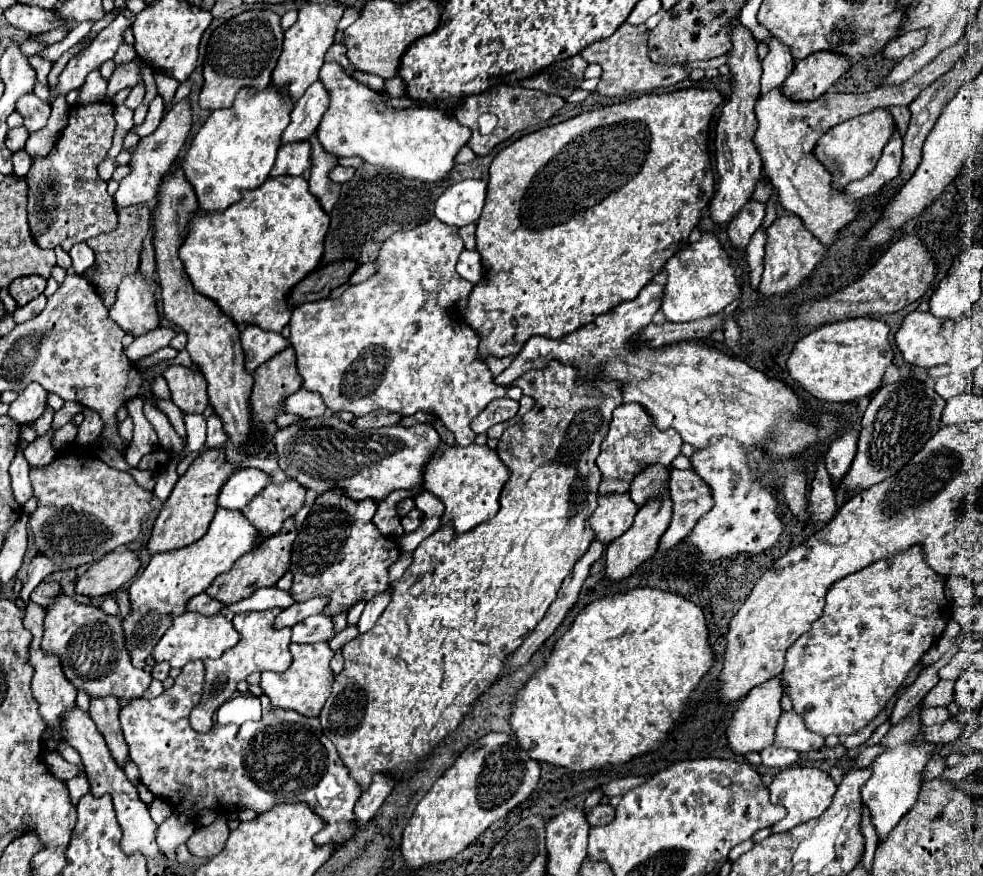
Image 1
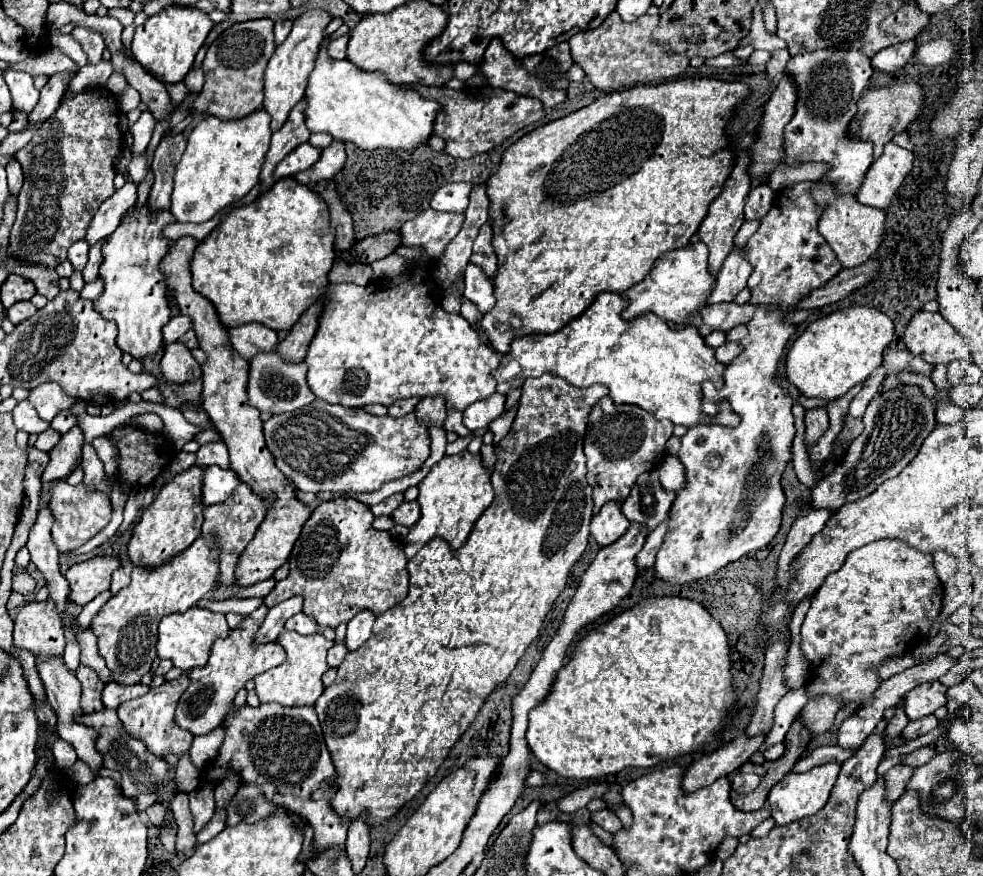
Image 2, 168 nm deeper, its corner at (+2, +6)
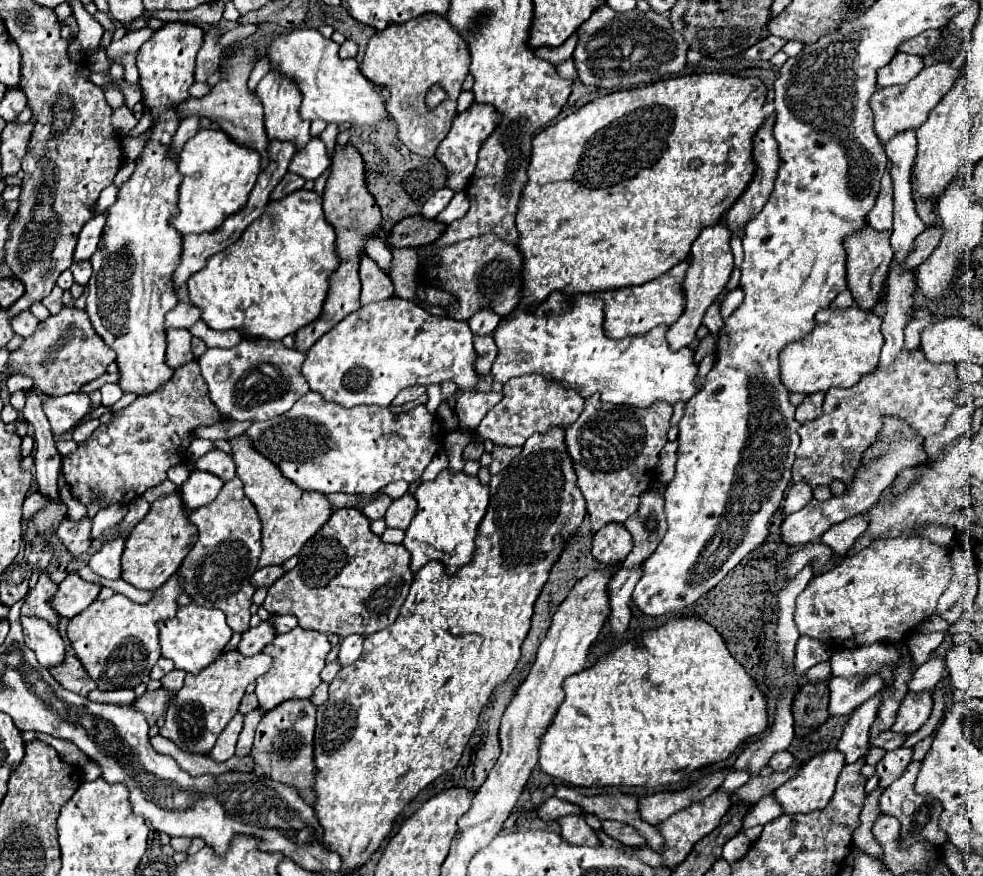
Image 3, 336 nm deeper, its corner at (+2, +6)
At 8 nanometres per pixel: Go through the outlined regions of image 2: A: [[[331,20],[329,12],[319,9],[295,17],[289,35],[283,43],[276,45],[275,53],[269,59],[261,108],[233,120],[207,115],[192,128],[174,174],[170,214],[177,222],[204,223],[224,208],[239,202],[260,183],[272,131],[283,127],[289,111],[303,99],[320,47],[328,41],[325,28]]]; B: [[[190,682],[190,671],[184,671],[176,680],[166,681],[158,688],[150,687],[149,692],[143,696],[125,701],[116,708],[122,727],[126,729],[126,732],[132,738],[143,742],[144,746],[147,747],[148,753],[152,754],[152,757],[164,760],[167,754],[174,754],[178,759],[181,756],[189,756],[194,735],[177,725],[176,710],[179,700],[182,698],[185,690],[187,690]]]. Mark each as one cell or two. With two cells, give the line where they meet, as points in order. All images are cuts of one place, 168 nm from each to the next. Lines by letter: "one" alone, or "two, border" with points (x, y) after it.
A: two, border (261, 107), (269, 114), (271, 131)
B: one

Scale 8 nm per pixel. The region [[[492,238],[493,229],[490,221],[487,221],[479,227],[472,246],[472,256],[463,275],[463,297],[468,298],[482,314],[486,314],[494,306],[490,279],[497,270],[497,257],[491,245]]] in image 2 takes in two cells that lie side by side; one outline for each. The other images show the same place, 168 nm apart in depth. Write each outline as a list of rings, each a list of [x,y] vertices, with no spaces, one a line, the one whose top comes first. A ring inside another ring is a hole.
[[[490,221],[479,227],[478,235],[472,246],[470,262],[482,267],[488,279],[492,279],[497,270],[497,257],[492,248],[493,229]]]
[[[468,261],[464,270],[463,297],[468,298],[479,312],[486,314],[494,306],[493,286],[482,267]]]

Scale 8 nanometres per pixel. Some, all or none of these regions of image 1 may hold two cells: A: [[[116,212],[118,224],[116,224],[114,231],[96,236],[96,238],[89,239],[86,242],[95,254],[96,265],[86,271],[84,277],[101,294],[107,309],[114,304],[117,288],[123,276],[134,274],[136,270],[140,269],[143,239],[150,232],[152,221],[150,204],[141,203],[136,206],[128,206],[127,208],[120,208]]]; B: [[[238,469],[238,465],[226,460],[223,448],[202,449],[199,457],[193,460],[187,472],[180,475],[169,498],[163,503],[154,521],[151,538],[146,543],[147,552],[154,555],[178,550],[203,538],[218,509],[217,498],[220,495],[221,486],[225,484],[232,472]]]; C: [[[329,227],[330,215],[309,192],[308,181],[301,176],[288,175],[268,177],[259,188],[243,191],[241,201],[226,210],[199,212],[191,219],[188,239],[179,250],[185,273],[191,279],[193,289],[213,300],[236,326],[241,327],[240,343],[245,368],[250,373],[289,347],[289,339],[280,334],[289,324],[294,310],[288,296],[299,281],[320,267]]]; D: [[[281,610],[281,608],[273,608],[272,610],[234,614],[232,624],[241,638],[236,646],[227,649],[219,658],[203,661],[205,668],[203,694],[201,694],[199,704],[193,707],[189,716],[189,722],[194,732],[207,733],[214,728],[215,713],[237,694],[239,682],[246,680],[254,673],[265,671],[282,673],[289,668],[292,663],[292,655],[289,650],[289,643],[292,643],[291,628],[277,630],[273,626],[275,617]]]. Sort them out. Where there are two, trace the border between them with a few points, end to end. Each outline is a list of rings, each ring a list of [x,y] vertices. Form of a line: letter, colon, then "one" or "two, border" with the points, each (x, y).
A: one
B: one
C: two, border (240, 326), (254, 324), (263, 329), (279, 333)
D: one

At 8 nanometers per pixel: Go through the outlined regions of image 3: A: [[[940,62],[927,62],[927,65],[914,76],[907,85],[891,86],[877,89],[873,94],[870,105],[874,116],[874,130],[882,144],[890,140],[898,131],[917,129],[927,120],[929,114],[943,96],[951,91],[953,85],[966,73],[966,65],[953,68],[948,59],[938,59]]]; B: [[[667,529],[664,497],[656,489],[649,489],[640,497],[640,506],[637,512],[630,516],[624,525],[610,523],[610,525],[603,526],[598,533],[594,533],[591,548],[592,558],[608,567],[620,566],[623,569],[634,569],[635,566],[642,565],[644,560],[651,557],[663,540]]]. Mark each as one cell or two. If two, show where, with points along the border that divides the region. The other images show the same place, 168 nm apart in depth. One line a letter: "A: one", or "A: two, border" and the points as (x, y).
A: one
B: two, border (624, 525), (632, 538), (633, 545), (619, 565)

